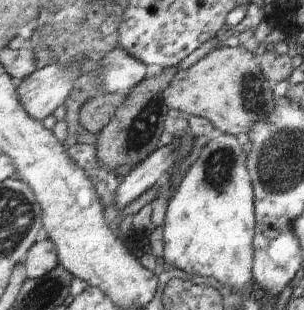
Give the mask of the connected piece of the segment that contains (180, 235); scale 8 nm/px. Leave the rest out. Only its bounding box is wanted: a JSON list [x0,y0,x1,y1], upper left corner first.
[163,133,257,292]

